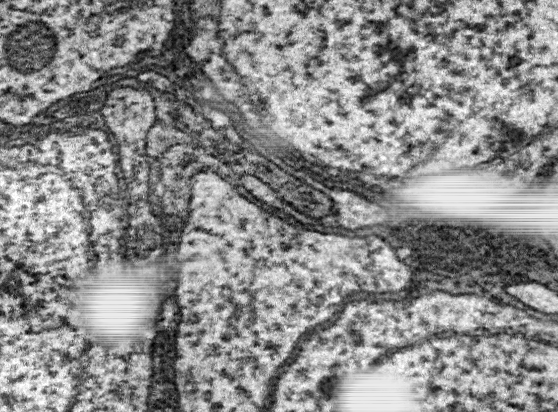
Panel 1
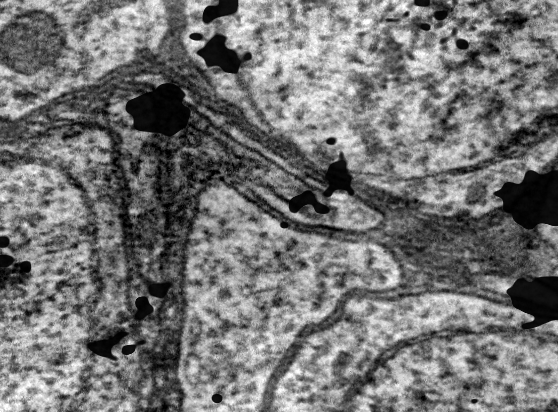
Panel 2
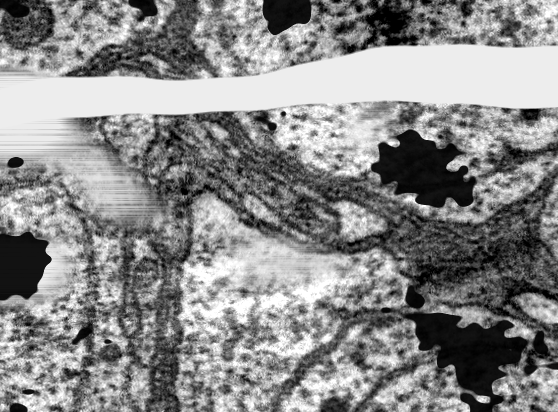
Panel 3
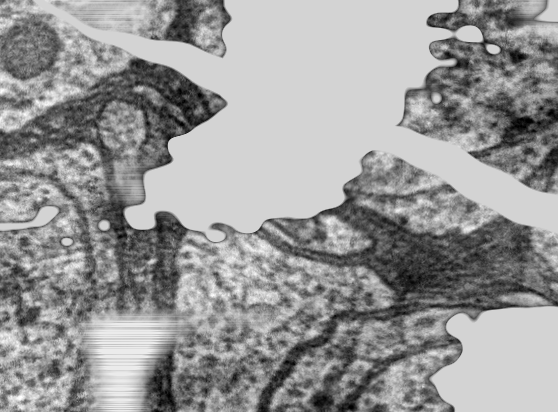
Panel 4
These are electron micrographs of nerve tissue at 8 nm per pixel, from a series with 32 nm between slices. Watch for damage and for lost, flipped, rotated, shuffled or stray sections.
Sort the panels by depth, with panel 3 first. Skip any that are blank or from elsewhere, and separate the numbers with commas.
3, 1, 4, 2

